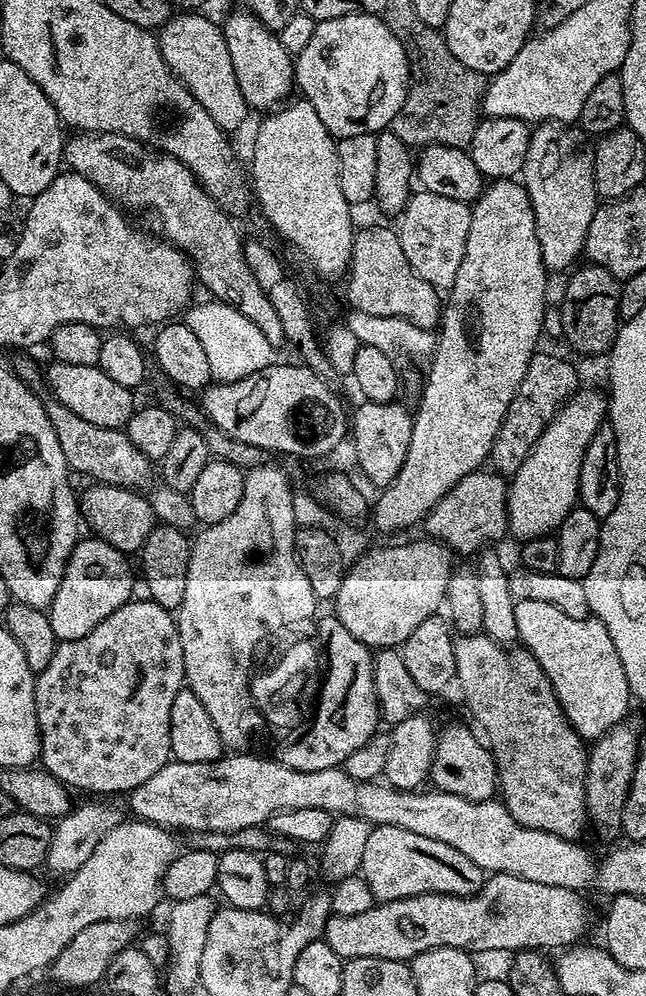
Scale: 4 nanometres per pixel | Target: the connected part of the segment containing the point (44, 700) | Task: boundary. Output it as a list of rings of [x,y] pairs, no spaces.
[[[133,598],[128,603],[118,606],[110,618],[102,618],[90,634],[77,640],[66,640],[57,643],[54,658],[50,658],[50,666],[36,676],[36,717],[40,727],[40,754],[42,767],[54,778],[58,778],[69,789],[77,788],[80,792],[101,792],[101,797],[108,798],[111,792],[127,794],[133,792],[146,778],[158,774],[162,766],[172,760],[172,747],[170,746],[170,706],[178,695],[178,690],[185,687],[184,655],[182,654],[182,638],[176,629],[176,617],[171,611],[147,598]]]

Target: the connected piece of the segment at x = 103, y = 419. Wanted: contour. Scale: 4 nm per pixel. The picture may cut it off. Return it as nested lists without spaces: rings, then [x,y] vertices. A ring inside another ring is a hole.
[[[52,362],[48,368],[48,388],[56,395],[53,396],[55,403],[66,406],[66,410],[70,410],[70,414],[78,414],[78,418],[82,418],[82,422],[90,422],[99,428],[123,429],[138,407],[138,401],[132,397],[135,396],[133,389],[113,382],[108,375],[102,374],[102,370],[98,366],[70,366]]]

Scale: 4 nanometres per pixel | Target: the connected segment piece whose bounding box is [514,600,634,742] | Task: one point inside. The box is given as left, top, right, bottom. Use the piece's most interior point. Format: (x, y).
(578, 657)

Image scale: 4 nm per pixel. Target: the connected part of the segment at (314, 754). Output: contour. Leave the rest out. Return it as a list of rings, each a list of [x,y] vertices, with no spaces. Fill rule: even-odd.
[[[335,614],[322,616],[315,621],[322,645],[323,668],[312,719],[308,722],[306,734],[297,740],[288,740],[285,748],[278,753],[280,763],[296,771],[320,771],[343,765],[344,760],[358,750],[358,746],[374,735],[376,723],[382,720],[372,681],[373,653],[358,642],[346,626],[342,626]]]

